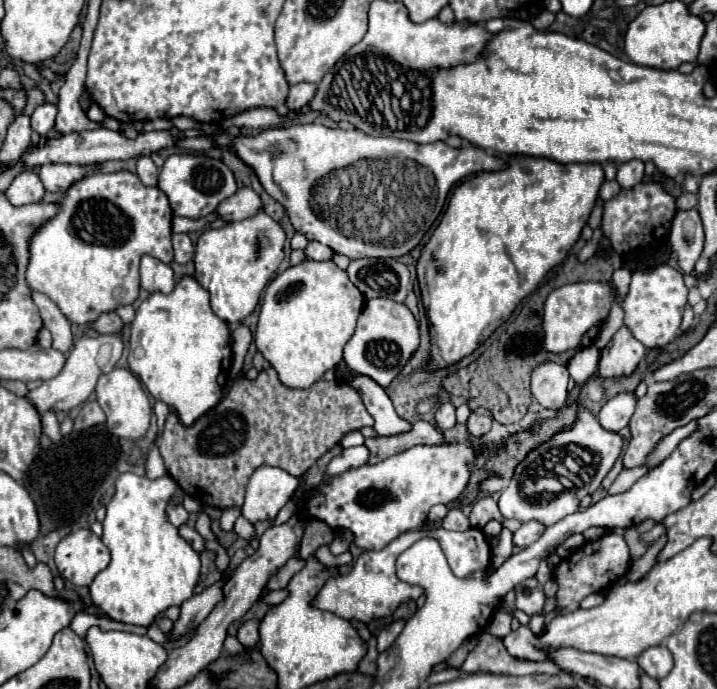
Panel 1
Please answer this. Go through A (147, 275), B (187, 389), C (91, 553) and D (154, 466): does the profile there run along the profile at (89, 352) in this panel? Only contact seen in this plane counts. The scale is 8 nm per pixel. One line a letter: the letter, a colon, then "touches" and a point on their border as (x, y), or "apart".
A: apart
B: touches (125, 345)
C: apart
D: apart

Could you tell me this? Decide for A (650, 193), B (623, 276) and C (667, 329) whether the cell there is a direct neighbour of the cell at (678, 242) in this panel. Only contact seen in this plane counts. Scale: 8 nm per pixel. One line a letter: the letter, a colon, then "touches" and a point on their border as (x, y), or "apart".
A: touches (670, 224)
B: apart
C: touches (682, 273)

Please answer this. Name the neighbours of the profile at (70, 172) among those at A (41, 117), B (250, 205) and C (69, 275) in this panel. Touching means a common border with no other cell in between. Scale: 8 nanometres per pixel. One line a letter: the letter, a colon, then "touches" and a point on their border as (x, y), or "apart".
A: apart
B: apart
C: touches (69, 185)

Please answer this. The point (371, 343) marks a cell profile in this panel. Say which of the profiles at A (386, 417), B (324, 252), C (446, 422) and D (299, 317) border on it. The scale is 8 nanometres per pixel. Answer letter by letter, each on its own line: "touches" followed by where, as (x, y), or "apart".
A: touches (371, 379)
B: apart
C: apart
D: touches (354, 331)

